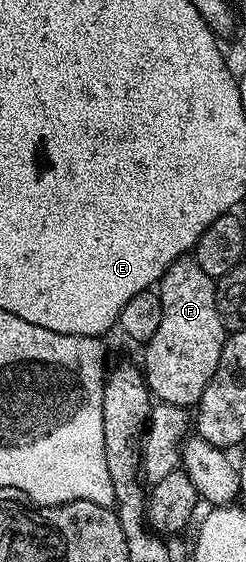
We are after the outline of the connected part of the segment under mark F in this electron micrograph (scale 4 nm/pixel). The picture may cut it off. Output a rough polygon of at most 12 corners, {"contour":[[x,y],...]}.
{"contour":[[193,256],[156,286],[162,314],[144,345],[161,404],[197,406],[228,330],[215,278]]}

